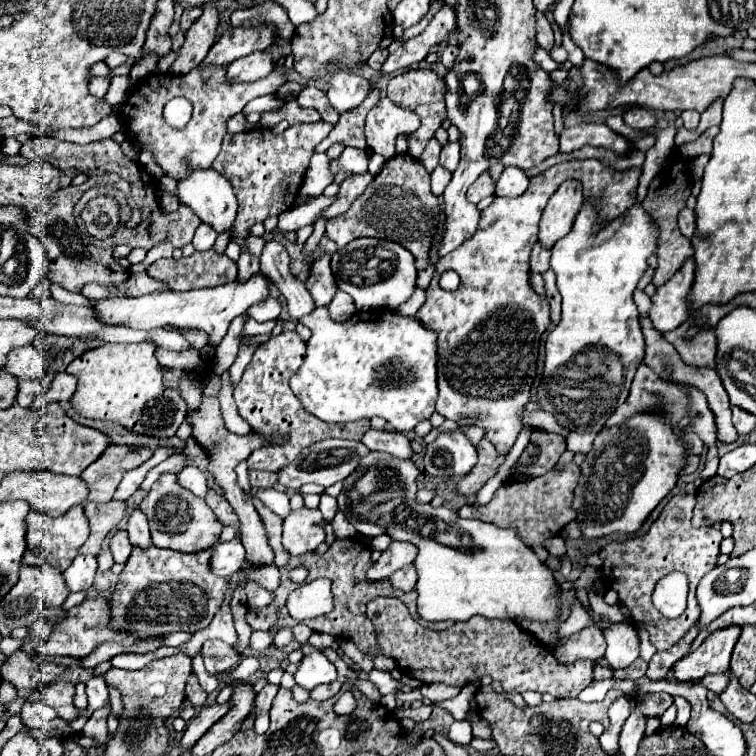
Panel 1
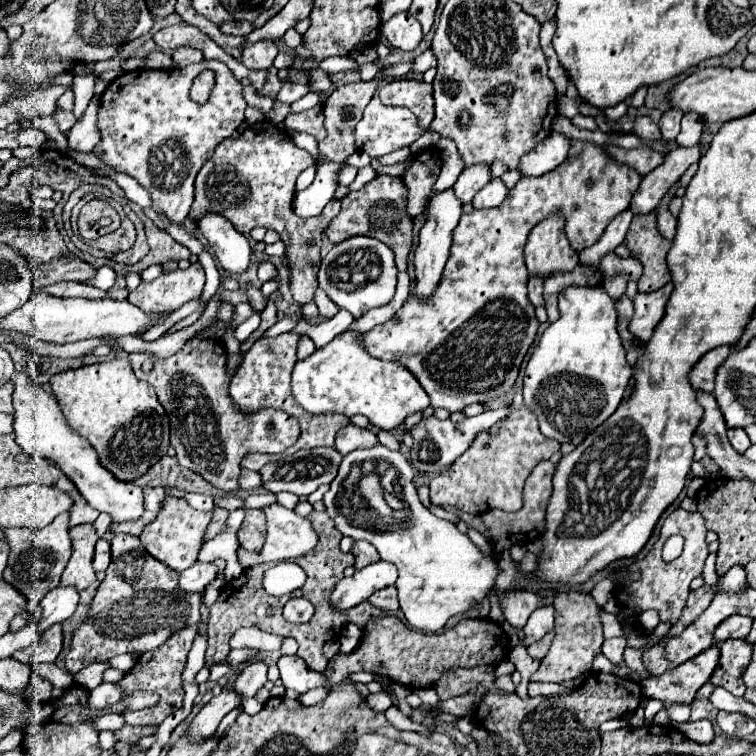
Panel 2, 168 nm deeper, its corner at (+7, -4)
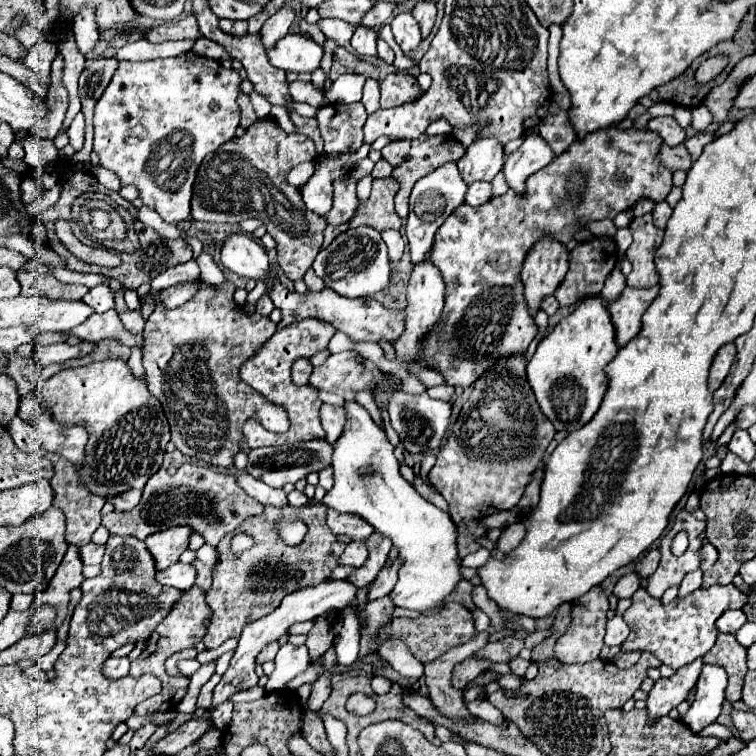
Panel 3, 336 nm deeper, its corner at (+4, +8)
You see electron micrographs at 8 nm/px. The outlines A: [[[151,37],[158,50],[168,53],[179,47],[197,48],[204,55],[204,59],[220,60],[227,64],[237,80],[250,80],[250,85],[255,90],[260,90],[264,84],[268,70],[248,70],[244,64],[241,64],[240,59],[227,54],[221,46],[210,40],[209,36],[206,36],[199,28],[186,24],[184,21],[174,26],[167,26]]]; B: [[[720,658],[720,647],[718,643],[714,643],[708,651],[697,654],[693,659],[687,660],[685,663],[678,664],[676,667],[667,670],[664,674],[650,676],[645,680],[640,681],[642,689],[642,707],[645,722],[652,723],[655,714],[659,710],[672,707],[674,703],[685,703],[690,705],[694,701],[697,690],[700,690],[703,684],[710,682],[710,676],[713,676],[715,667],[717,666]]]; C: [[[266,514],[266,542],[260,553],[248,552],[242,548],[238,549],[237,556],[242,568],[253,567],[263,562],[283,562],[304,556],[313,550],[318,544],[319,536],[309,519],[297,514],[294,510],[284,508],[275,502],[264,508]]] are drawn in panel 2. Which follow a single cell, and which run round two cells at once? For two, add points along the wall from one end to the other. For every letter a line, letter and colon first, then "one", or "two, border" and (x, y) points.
A: one
B: two, border (643, 695), (660, 699), (663, 702), (664, 708)
C: one

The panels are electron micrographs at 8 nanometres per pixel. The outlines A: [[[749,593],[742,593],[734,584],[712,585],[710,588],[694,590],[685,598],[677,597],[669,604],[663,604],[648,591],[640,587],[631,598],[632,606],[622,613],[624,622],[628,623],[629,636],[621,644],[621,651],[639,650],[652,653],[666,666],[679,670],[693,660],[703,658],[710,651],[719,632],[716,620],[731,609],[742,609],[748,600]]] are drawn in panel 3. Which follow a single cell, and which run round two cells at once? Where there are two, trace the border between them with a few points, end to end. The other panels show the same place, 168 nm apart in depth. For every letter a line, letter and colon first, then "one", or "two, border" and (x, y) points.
A: one

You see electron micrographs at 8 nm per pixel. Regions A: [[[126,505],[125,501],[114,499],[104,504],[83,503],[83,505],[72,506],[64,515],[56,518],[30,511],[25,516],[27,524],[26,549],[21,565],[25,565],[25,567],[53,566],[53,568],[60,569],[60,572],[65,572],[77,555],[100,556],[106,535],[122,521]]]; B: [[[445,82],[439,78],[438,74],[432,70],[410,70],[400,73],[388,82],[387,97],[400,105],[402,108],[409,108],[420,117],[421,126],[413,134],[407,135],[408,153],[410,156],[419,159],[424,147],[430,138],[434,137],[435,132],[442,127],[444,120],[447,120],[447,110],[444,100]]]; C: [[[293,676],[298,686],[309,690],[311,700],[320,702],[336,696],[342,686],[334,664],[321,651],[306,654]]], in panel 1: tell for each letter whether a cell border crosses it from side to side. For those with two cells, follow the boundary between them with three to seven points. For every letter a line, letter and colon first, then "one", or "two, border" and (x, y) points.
A: two, border (83, 505), (83, 512), (88, 523), (88, 534), (77, 549), (79, 554)
B: one
C: two, border (336, 679), (328, 683), (318, 684), (309, 691)

